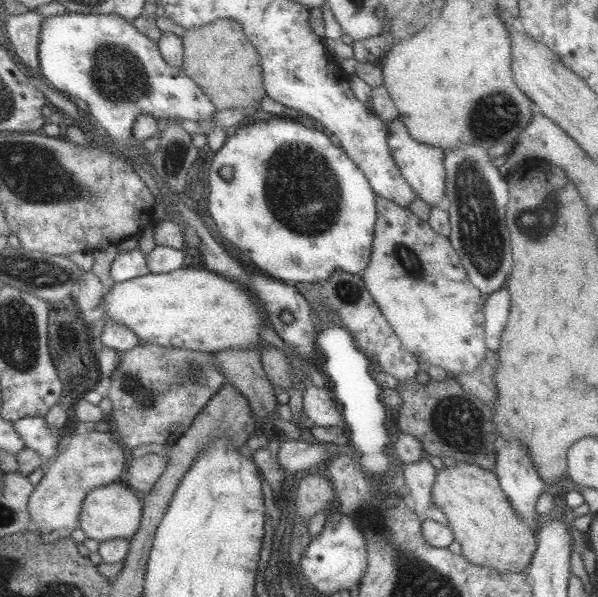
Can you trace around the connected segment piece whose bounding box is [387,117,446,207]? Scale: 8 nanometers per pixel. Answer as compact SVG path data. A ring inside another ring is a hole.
M397 117L387 124L389 149L392 150L393 160L399 169L399 174L411 187L415 199L425 202L429 207L435 207L443 198L445 190L444 150L411 139L409 131L403 127L403 122Z

